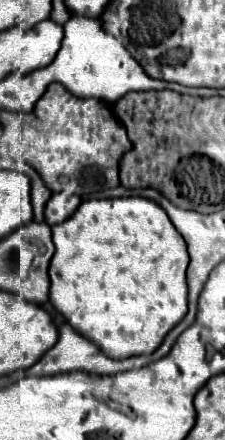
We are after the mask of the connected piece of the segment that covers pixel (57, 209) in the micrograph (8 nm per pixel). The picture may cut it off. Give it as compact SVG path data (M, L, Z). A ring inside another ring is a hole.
M54 193L52 199L46 205L46 223L56 225L66 221L82 203L78 195L68 195L68 193Z

